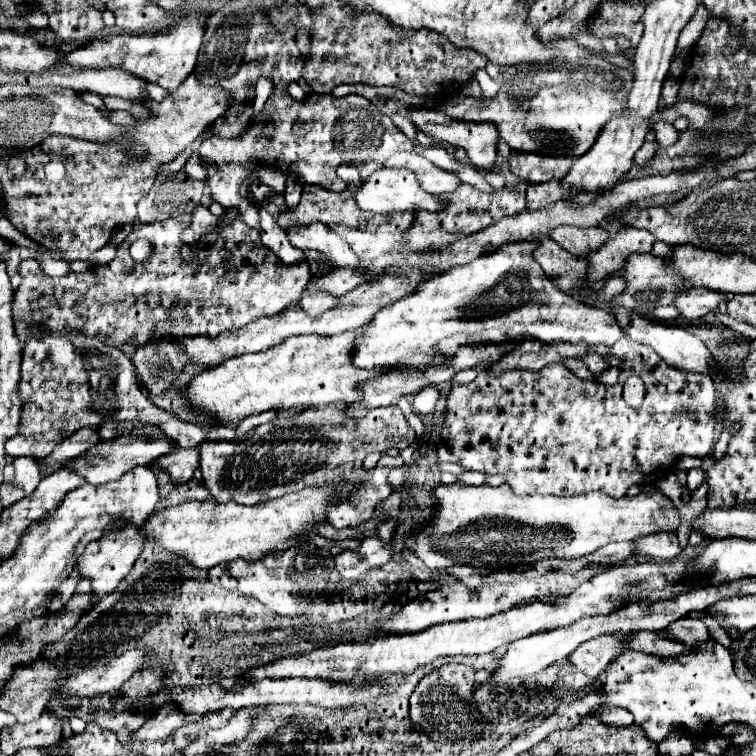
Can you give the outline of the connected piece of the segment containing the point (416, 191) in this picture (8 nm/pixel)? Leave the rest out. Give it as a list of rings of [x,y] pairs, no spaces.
[[[381,168],[371,178],[363,180],[363,184],[353,192],[357,196],[359,208],[371,210],[371,212],[393,212],[393,210],[427,210],[437,212],[447,206],[439,196],[425,192],[419,182],[415,182],[415,174],[405,168]]]

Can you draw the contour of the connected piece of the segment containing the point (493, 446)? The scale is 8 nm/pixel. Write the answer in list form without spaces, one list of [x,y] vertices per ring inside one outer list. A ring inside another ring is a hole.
[[[621,338],[611,352],[623,360],[619,370],[625,378],[637,374],[645,382],[647,394],[641,408],[631,408],[623,402],[621,382],[609,386],[595,380],[581,380],[563,364],[549,364],[537,372],[515,370],[503,376],[481,372],[467,384],[467,424],[443,424],[443,444],[459,458],[465,470],[501,476],[517,496],[603,492],[611,498],[621,498],[631,486],[655,484],[665,478],[683,456],[705,458],[715,444],[715,416],[721,406],[713,380],[701,374],[679,372],[665,362],[651,366],[641,354],[627,352],[625,342],[627,340]]]

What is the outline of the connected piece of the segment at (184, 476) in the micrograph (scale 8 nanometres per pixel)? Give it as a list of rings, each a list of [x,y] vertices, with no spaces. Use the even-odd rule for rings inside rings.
[[[201,446],[195,448],[177,448],[171,454],[159,458],[159,466],[165,468],[175,482],[183,484],[193,478],[193,472],[199,468],[199,450]]]

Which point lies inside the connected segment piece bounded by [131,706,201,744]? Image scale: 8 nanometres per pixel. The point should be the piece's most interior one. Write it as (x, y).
(166, 721)

